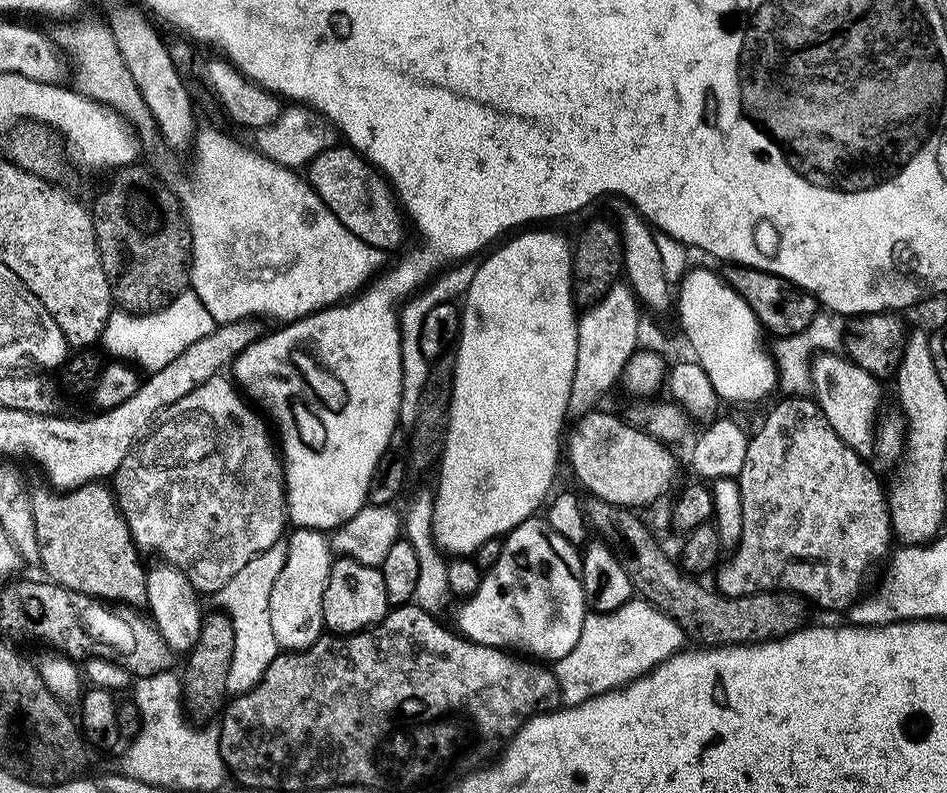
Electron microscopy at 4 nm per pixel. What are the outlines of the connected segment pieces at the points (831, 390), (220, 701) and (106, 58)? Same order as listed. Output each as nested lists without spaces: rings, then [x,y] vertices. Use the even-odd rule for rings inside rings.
[[[826,350],[813,357],[811,380],[814,398],[834,432],[859,456],[871,457],[875,453],[876,441],[874,420],[882,396],[879,379],[845,355]]]
[[[217,610],[203,615],[200,636],[187,653],[184,672],[181,671],[181,684],[183,694],[183,708],[189,717],[208,718],[216,713],[225,703],[228,686],[227,674],[231,666],[234,650],[234,632],[230,617],[223,611]]]
[[[66,22],[55,33],[52,38],[59,48],[64,50],[73,62],[78,66],[78,70],[73,73],[73,87],[97,102],[111,105],[122,117],[127,118],[133,125],[144,128],[149,126],[149,110],[146,102],[143,101],[142,94],[136,88],[130,75],[130,70],[126,69],[126,64],[122,61],[122,56],[118,53],[118,46],[114,43],[113,34],[107,25],[94,22]]]

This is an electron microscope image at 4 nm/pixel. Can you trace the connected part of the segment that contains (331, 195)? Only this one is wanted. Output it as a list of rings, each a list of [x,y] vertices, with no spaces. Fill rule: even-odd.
[[[335,146],[316,154],[306,165],[308,185],[322,198],[324,205],[362,242],[372,248],[396,248],[404,240],[406,216],[392,185],[384,179],[380,169],[368,163],[355,148]]]

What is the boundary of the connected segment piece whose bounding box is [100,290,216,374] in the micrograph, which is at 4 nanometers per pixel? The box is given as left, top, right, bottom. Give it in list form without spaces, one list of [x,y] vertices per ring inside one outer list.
[[[189,290],[153,312],[133,313],[127,309],[114,308],[103,328],[100,344],[112,354],[110,356],[113,359],[126,362],[138,360],[137,365],[141,369],[146,368],[145,371],[151,374],[164,368],[215,327],[215,320],[206,306],[202,305],[195,292]]]

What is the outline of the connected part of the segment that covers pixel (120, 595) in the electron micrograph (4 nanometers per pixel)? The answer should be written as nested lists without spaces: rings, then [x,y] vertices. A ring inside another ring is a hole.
[[[91,482],[72,491],[49,490],[50,492],[31,493],[33,508],[33,528],[38,542],[39,567],[44,567],[43,574],[49,581],[81,592],[86,596],[99,598],[104,602],[140,606],[147,598],[147,576],[145,566],[140,565],[142,559],[124,515],[116,505],[116,498],[107,483]]]

